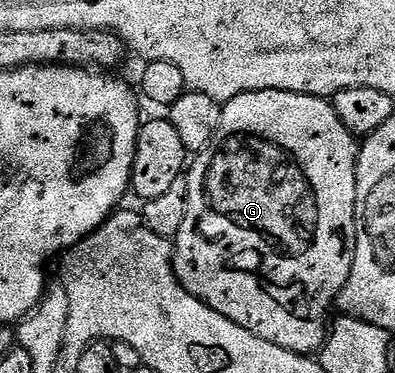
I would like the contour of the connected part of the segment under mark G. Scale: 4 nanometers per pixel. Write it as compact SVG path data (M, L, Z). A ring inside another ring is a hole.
M259 90L234 96L234 100L221 105L220 123L214 132L212 142L205 150L199 151L187 167L186 220L182 220L182 228L174 239L179 253L181 250L192 261L192 266L204 285L202 294L208 305L213 306L222 316L234 320L234 324L249 330L254 336L270 344L278 344L278 348L286 348L290 352L305 356L319 351L330 333L332 309L335 308L340 293L343 290L345 293L349 289L352 280L352 254L356 251L357 153L357 135L350 133L346 124L342 124L338 112L327 98L285 90Z

